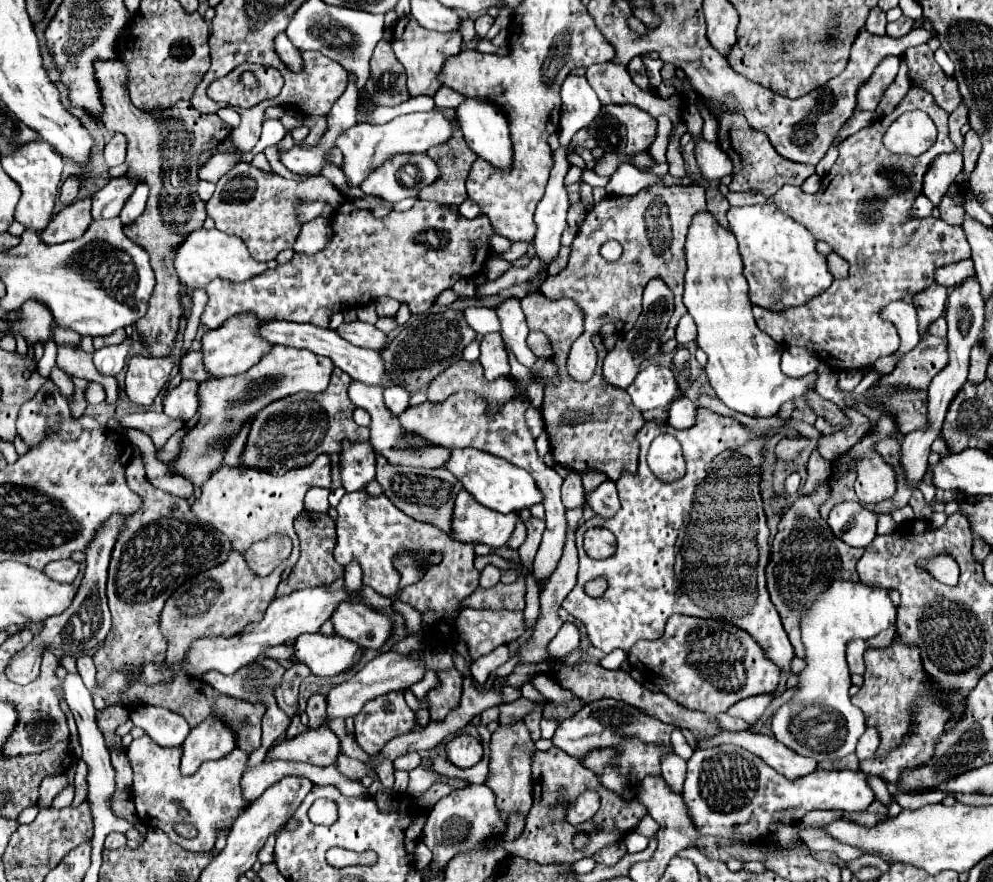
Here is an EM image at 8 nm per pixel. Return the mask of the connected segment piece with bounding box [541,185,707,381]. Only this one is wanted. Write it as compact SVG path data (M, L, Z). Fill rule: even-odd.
M649 187L631 197L605 197L599 201L591 213L587 213L583 225L571 243L571 257L567 269L559 275L549 277L541 285L541 293L547 299L571 297L585 317L585 333L573 343L567 369L577 381L589 381L597 365L597 353L592 342L593 333L599 331L603 323L613 323L619 333L633 329L637 317L641 315L641 295L651 279L661 279L674 294L674 310L661 343L675 337L679 319L687 313L683 305L683 283L685 283L685 237L695 213L705 211L705 189L703 187ZM647 217L647 225L645 225ZM649 227L649 239L647 239ZM615 239L623 247L623 255L617 261L605 261L599 249L605 241ZM583 351L583 353L581 353Z

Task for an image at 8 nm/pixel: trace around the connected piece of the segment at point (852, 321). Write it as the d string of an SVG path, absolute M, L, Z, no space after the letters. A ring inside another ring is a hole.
M911 85L907 95L901 99L901 103L895 107L893 113L879 117L879 121L861 129L859 133L855 133L853 137L845 139L839 145L839 159L835 161L831 171L823 177L823 187L819 193L807 195L801 191L801 187L793 187L793 185L785 185L781 191L775 193L775 203L785 215L789 215L793 221L805 225L819 241L829 243L835 249L835 253L839 253L851 265L847 279L833 281L833 285L825 293L821 293L819 297L815 297L813 301L809 301L801 307L793 307L783 313L769 313L767 309L753 307L757 327L763 333L767 333L779 347L791 347L791 345L811 347L811 349L815 349L819 359L823 359L827 365L831 365L835 369L841 369L841 371L865 369L865 367L873 365L879 357L893 355L899 349L899 335L897 335L895 325L889 321L883 321L879 311L895 299L905 299L907 303L911 303L917 293L921 293L923 289L927 289L935 281L933 279L935 269L971 257L969 243L967 243L961 227L945 225L945 221L935 219L935 217L917 219L917 221L907 219L915 197L921 193L923 175L927 173L933 159L937 155L951 153L955 149L953 141L949 139L947 117L949 117L949 113L935 103L935 99L929 91L925 91L923 87ZM915 109L925 111L933 119L933 123L937 123L937 131L939 131L937 143L919 157L905 157L905 155L889 153L881 141L885 131L899 115L903 115L905 111L915 111Z

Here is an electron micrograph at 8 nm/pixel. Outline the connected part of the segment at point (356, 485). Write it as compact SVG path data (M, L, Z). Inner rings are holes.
M343 441L339 453L339 467L345 491L365 489L365 485L375 479L375 453L371 445Z

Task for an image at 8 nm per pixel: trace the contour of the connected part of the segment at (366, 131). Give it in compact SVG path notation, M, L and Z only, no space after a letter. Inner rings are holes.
M433 109L427 113L411 113L411 115L401 115L385 125L363 125L357 123L349 129L345 129L335 145L343 151L345 161L343 161L343 173L345 177L357 187L369 173L381 165L381 161L387 161L395 153L423 153L429 151L435 145L447 143L453 137L453 129L459 125L457 115L447 117L441 109Z

